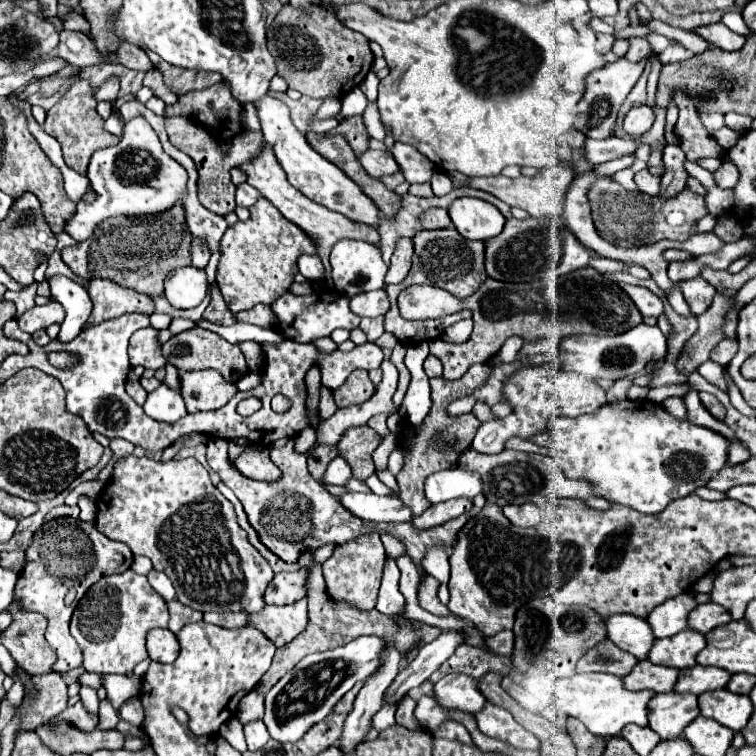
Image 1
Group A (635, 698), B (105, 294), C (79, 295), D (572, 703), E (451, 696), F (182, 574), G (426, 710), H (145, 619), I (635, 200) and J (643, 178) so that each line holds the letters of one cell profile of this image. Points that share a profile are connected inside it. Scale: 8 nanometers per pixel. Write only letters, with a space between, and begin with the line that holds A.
A D
B
C
E
F
G
H
I
J

